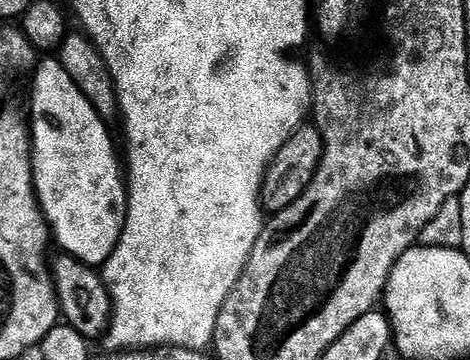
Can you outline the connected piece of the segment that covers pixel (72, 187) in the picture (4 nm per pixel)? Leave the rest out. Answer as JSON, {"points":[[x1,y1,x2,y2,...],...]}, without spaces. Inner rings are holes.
{"points":[[45,55,37,62,36,69,31,74,33,81,33,125,31,121,31,150,33,157,33,191,37,195,37,203,41,207,41,214,45,216,45,223,51,230,51,237,54,242,62,245,68,256,75,257,84,265,90,267,104,266,121,238,121,232,125,226,125,210,129,208,129,194,127,192,127,177,123,172,123,161,117,158,117,149,113,146,113,137,109,134,106,118,97,113,95,107,88,101,87,95,76,85,75,79,64,69,64,65,56,56]]}

